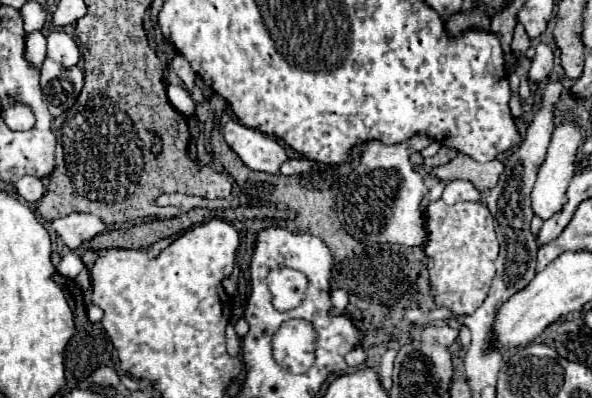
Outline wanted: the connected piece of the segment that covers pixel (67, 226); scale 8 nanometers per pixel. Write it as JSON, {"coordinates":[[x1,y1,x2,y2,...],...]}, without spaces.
{"coordinates":[[70,214,66,218,54,220,52,222,54,232,60,236,60,240,68,246,68,248,78,248,82,242,92,240,96,234,104,232,108,226,92,216,92,214]]}

